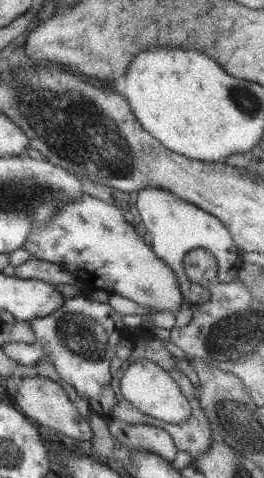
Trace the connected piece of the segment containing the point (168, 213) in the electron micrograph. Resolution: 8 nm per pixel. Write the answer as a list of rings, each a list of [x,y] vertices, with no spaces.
[[[146,186],[137,191],[135,208],[137,220],[141,220],[149,234],[152,252],[174,272],[179,290],[185,302],[192,307],[200,306],[209,300],[209,291],[194,282],[188,281],[183,268],[183,258],[188,250],[204,249],[212,253],[217,262],[217,281],[231,286],[236,279],[240,261],[238,248],[224,223],[201,208],[174,196],[172,192],[160,190],[160,187]]]

